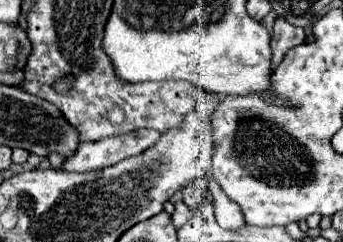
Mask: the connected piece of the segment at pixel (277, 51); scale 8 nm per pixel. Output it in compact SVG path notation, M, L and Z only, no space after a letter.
M278 17L274 23L274 31L272 31L272 53L274 53L274 67L282 61L286 49L298 45L300 41L304 41L304 29L302 27L294 27L290 25L286 19Z

